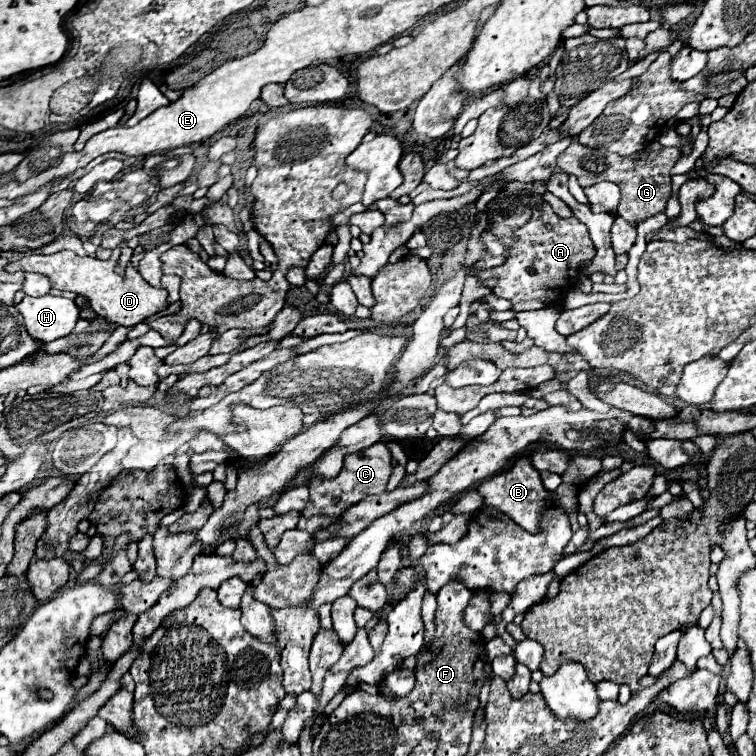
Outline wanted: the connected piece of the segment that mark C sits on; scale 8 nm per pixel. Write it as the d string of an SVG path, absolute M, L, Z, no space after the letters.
M374 443L372 447L356 453L348 453L344 457L344 465L338 477L324 479L324 477L312 477L306 485L310 489L310 501L302 509L302 517L312 515L326 515L326 517L340 517L352 505L358 503L358 499L364 499L368 495L378 495L386 491L386 483L392 475L392 455L386 443Z

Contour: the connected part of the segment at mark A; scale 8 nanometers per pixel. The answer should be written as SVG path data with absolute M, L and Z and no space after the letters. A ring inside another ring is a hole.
M545 202L528 223L516 229L514 233L516 235L512 239L496 239L488 229L484 231L484 243L488 245L490 255L502 255L502 249L508 249L508 255L500 267L480 271L478 279L490 279L496 275L498 283L492 291L496 297L508 299L510 303L538 299L548 305L562 305L566 295L564 291L572 289L578 283L582 261L594 257L594 247L588 237L588 229L574 217L560 219ZM546 222L550 223L550 229L544 227L543 223ZM528 259L532 261L532 269L528 269Z

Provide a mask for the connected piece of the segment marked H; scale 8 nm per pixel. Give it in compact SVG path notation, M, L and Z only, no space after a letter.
M24 297L16 309L24 317L26 331L44 343L72 333L78 321L78 307L66 297Z

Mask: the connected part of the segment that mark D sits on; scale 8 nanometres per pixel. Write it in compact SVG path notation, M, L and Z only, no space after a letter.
M60 251L54 255L36 255L36 253L24 255L22 259L8 263L6 271L8 273L16 273L16 271L28 273L30 271L30 273L48 275L54 289L72 291L76 295L86 297L90 301L90 307L98 315L104 315L110 321L114 321L116 325L124 325L124 327L142 323L148 317L166 309L164 289L156 289L156 287L148 285L132 265L128 265L128 269L126 269L126 277L120 277L114 271L114 261L100 261L96 257L78 257L72 251Z

